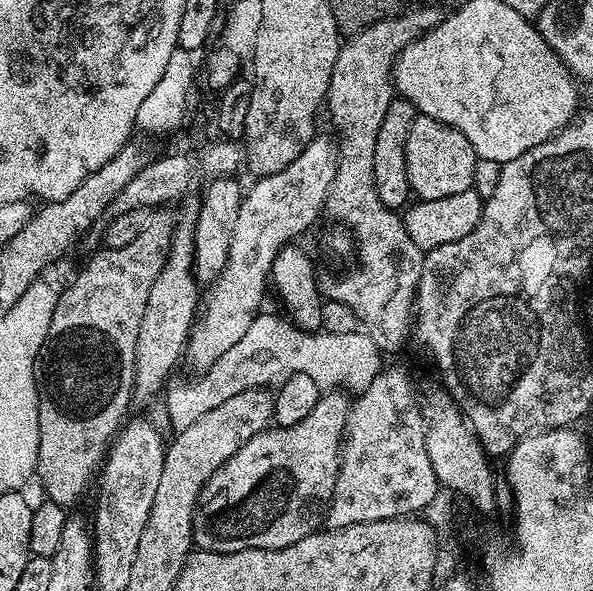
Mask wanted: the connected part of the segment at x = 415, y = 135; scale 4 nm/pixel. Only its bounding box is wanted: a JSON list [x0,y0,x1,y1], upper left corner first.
[406,115,477,200]

